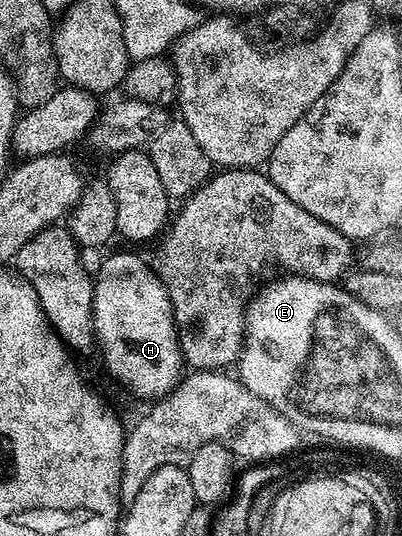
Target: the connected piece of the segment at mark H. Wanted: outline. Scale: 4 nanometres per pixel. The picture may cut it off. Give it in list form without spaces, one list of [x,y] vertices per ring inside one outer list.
[[[110,254],[98,266],[93,275],[94,336],[97,349],[102,349],[102,362],[114,373],[118,382],[126,382],[142,398],[157,400],[178,385],[184,374],[182,349],[178,343],[178,329],[174,323],[174,309],[164,284],[158,279],[158,271],[138,254]]]

